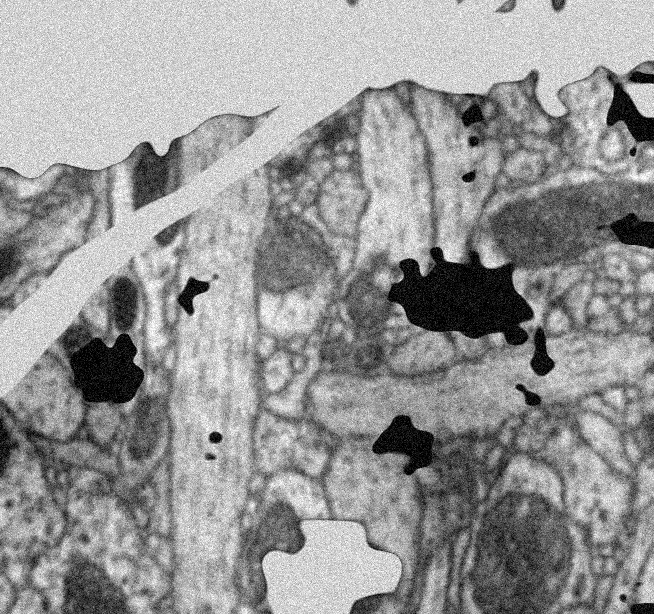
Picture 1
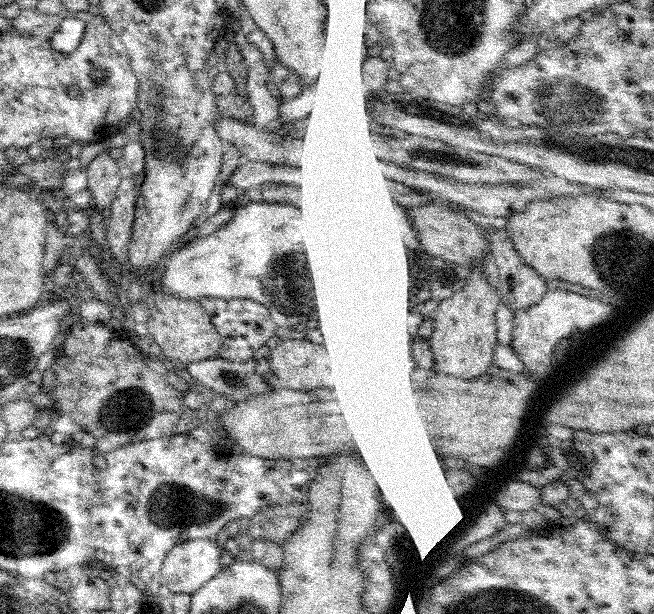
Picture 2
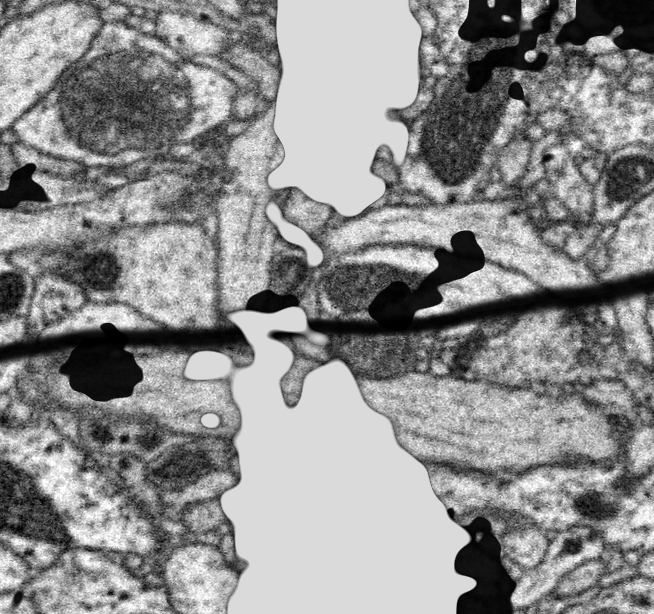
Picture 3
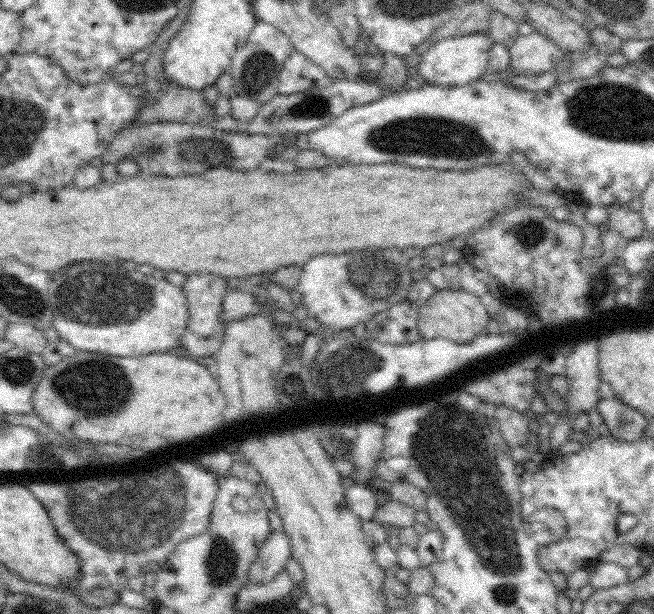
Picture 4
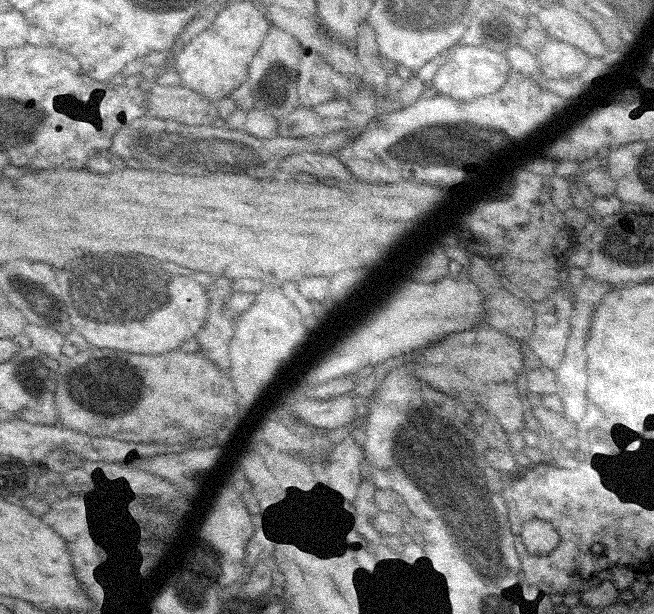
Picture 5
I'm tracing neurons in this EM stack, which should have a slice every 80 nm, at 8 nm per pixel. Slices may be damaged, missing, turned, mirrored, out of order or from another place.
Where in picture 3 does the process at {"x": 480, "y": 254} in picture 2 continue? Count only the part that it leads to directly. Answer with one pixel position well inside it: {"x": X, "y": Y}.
{"x": 307, "y": 208}

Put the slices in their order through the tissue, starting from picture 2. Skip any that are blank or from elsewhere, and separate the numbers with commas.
2, 5, 4, 1, 3

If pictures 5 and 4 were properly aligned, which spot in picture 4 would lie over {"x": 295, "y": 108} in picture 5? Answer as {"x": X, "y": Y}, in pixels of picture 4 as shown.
{"x": 276, "y": 103}

